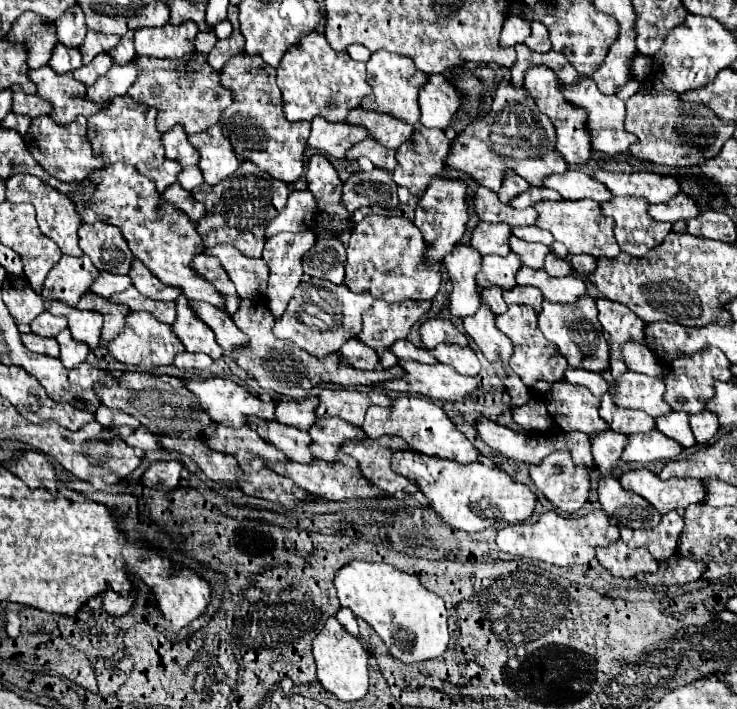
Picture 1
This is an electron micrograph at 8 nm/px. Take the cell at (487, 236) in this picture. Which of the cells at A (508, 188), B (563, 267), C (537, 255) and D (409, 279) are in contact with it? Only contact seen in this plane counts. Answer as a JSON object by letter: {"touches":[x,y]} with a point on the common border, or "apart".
{"A":"apart","B":"apart","C":{"touches":[509,243]},"D":"apart"}

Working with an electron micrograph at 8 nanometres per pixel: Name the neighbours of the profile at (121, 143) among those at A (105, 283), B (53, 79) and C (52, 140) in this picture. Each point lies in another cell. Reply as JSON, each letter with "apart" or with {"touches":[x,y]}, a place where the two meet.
{"A":"apart","B":{"touches":[99,111]},"C":{"touches":[91,143]}}

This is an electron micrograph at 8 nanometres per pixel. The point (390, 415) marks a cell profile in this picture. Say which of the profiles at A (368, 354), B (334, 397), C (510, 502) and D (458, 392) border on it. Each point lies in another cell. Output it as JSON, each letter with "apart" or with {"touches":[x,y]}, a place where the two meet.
{"A":"apart","B":{"touches":[376,405]},"C":{"touches":[444,457]},"D":{"touches":[421,396]}}

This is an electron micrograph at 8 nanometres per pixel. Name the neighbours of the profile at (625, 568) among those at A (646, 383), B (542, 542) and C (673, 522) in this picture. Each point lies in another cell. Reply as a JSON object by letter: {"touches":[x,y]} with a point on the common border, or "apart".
{"A":"apart","B":{"touches":[612,543]},"C":{"touches":[646,549]}}

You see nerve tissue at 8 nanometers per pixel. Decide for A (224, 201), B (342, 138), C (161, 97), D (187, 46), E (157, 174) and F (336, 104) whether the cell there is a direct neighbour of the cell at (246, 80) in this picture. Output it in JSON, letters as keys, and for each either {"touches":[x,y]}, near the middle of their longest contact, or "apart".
{"A":{"touches":[265,170]},"B":{"touches":[308,136]},"C":{"touches":[227,88]},"D":"apart","E":"apart","F":{"touches":[282,102]}}

